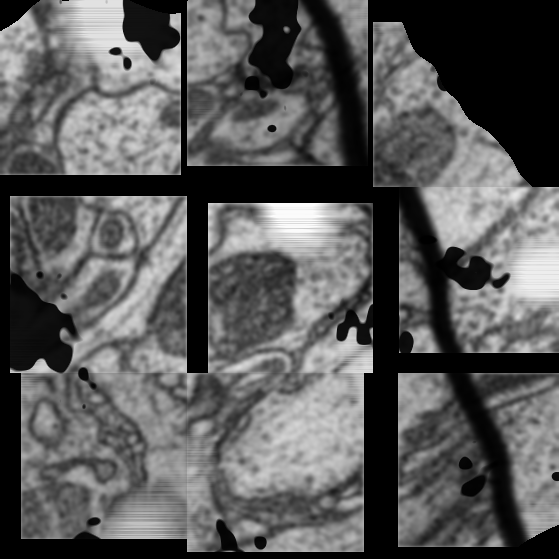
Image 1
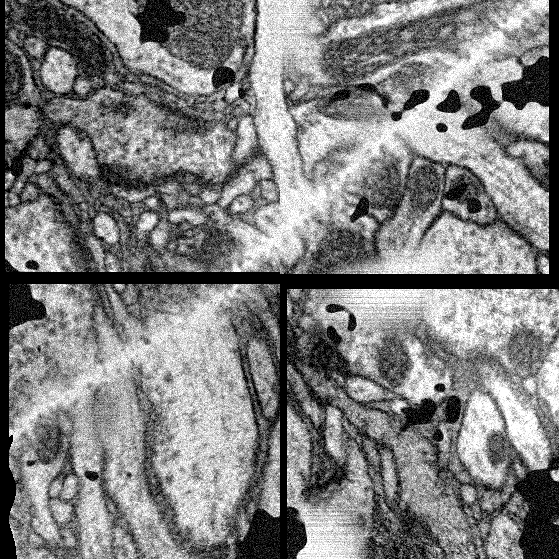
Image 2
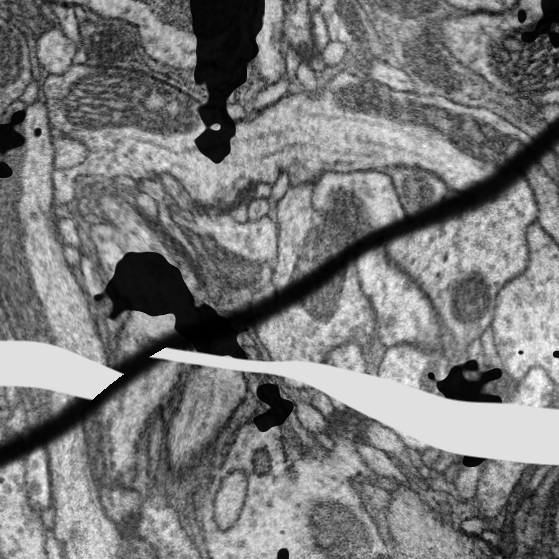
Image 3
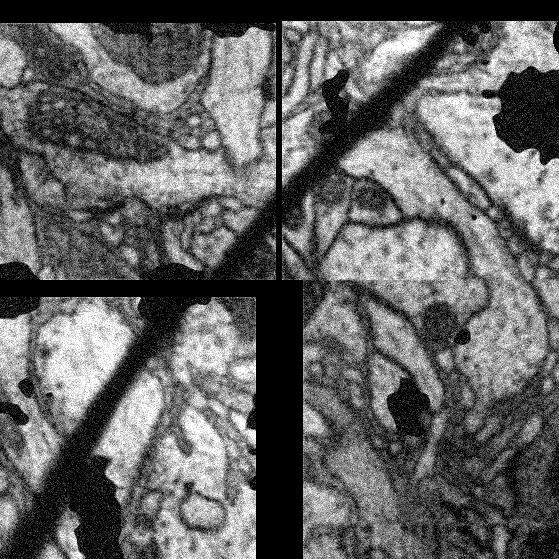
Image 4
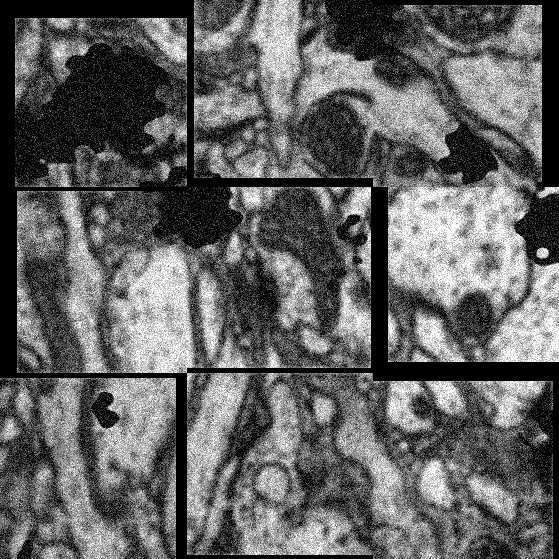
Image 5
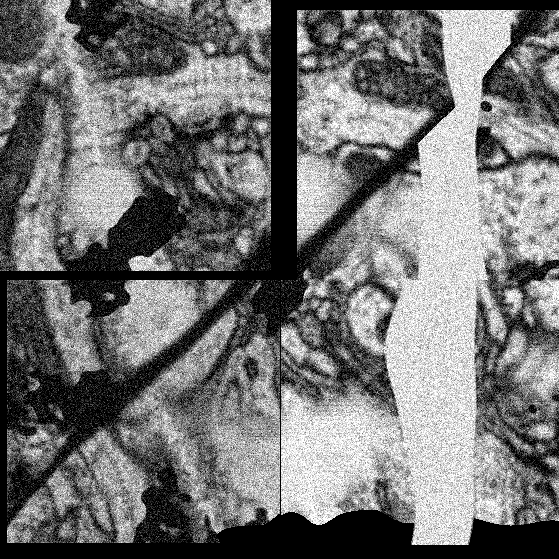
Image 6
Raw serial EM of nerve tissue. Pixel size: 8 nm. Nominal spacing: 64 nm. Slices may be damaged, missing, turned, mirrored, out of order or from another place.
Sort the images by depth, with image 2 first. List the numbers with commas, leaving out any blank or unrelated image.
2, 5, 4, 6, 3, 1

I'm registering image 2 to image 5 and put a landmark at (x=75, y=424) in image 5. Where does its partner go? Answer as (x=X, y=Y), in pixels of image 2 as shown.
(x=145, y=462)

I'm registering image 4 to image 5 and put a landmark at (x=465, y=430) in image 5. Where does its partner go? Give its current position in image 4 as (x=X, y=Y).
(x=447, y=436)

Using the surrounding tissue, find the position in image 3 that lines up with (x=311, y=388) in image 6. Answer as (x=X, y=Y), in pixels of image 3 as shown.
(x=343, y=478)

